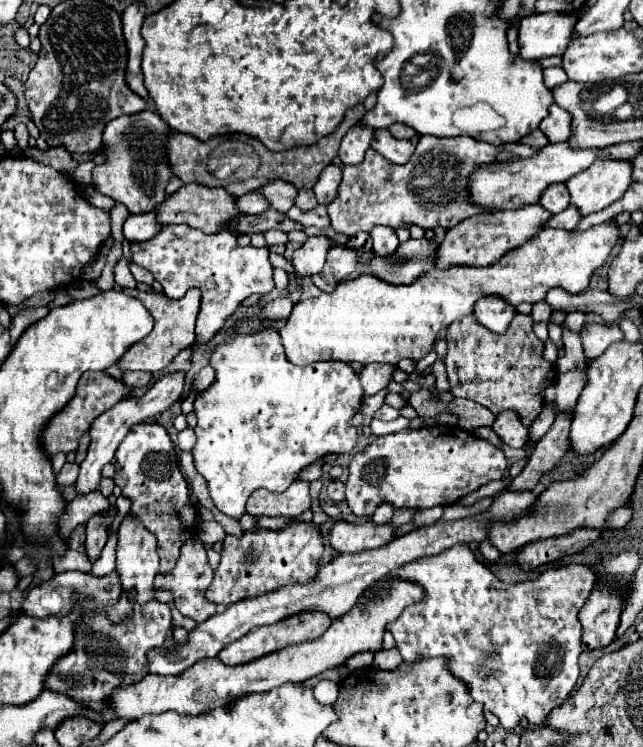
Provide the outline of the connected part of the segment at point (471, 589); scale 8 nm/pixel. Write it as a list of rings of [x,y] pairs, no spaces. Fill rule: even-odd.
[[[457,544],[437,556],[415,560],[391,572],[391,576],[419,582],[425,590],[423,602],[407,606],[401,616],[387,626],[395,636],[403,660],[415,662],[447,656],[451,660],[451,672],[469,686],[471,696],[481,702],[485,710],[491,710],[499,718],[505,730],[513,730],[521,718],[527,718],[531,724],[543,724],[547,714],[561,706],[575,688],[579,678],[579,656],[583,652],[577,616],[597,578],[589,566],[569,564],[549,568],[535,580],[505,584],[483,562],[475,560],[467,544]]]

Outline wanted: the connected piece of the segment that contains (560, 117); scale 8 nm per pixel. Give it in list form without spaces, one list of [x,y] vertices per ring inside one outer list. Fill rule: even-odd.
[[[553,104],[549,108],[549,116],[543,118],[543,122],[541,122],[539,128],[549,138],[551,144],[565,142],[569,138],[569,134],[571,134],[571,130],[569,130],[571,128],[571,116],[569,116],[569,112],[565,112],[557,104]]]

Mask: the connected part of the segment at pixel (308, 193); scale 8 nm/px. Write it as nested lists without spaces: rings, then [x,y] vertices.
[[[299,190],[297,192],[297,198],[295,198],[295,206],[299,206],[301,210],[315,208],[317,206],[317,200],[315,200],[313,190]]]

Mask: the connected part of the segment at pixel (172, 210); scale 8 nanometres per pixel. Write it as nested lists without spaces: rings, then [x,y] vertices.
[[[185,184],[175,194],[167,196],[159,206],[155,206],[155,214],[159,214],[159,224],[185,224],[197,228],[205,234],[217,234],[221,226],[239,214],[235,208],[235,198],[227,194],[223,188],[209,188],[203,184]]]

